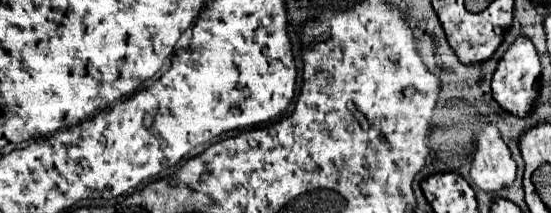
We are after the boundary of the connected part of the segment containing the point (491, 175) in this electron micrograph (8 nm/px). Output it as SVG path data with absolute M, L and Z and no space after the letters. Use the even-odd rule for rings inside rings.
M492 123L482 127L476 135L476 153L470 175L484 191L498 191L512 185L516 179L516 161L502 141L498 127Z

